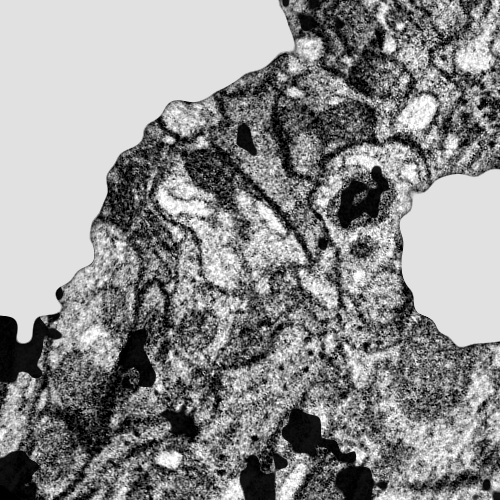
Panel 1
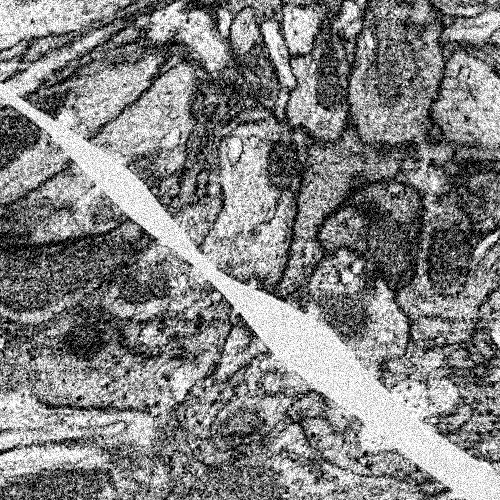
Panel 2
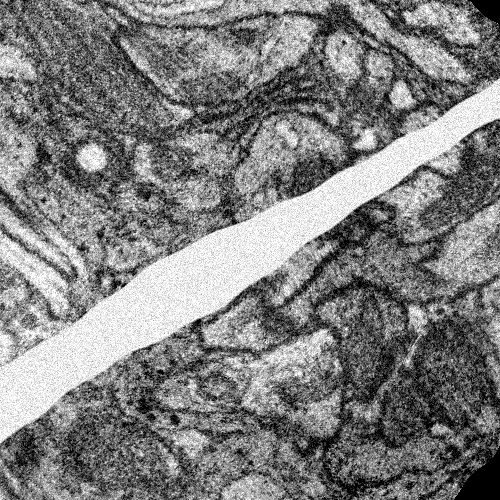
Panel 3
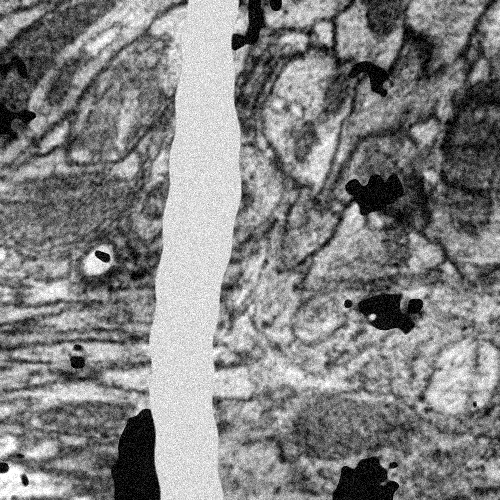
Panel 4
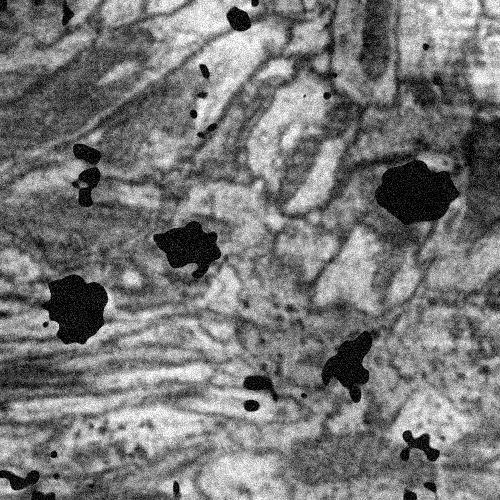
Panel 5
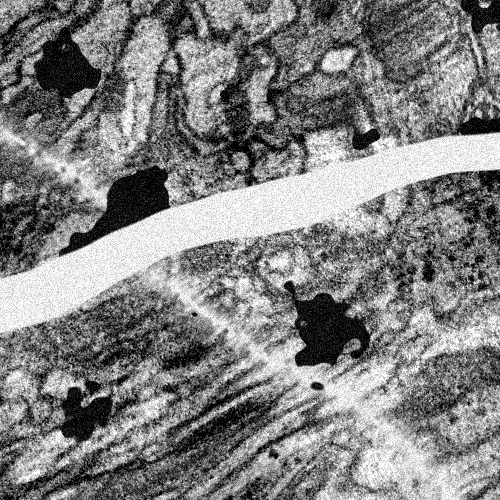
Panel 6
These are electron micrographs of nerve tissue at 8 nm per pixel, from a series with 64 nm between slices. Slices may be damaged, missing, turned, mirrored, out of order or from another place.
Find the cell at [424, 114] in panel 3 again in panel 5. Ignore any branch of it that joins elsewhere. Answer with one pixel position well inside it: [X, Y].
[307, 38]

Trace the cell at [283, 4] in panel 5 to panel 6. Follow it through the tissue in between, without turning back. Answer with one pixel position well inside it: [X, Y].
[140, 5]

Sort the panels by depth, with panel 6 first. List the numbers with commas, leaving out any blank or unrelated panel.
6, 5, 4, 3, 2, 1

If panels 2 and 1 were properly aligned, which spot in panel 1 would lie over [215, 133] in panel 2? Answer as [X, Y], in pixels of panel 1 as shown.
[141, 201]

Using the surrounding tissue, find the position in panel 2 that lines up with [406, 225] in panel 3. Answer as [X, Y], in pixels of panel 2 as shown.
[324, 113]

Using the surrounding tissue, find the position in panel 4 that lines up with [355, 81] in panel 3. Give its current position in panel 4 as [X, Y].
[286, 24]

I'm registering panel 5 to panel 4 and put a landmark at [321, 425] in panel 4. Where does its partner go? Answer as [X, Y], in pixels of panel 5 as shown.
[295, 457]

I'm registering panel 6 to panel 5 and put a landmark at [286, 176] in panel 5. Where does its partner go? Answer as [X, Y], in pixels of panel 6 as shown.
[233, 134]

